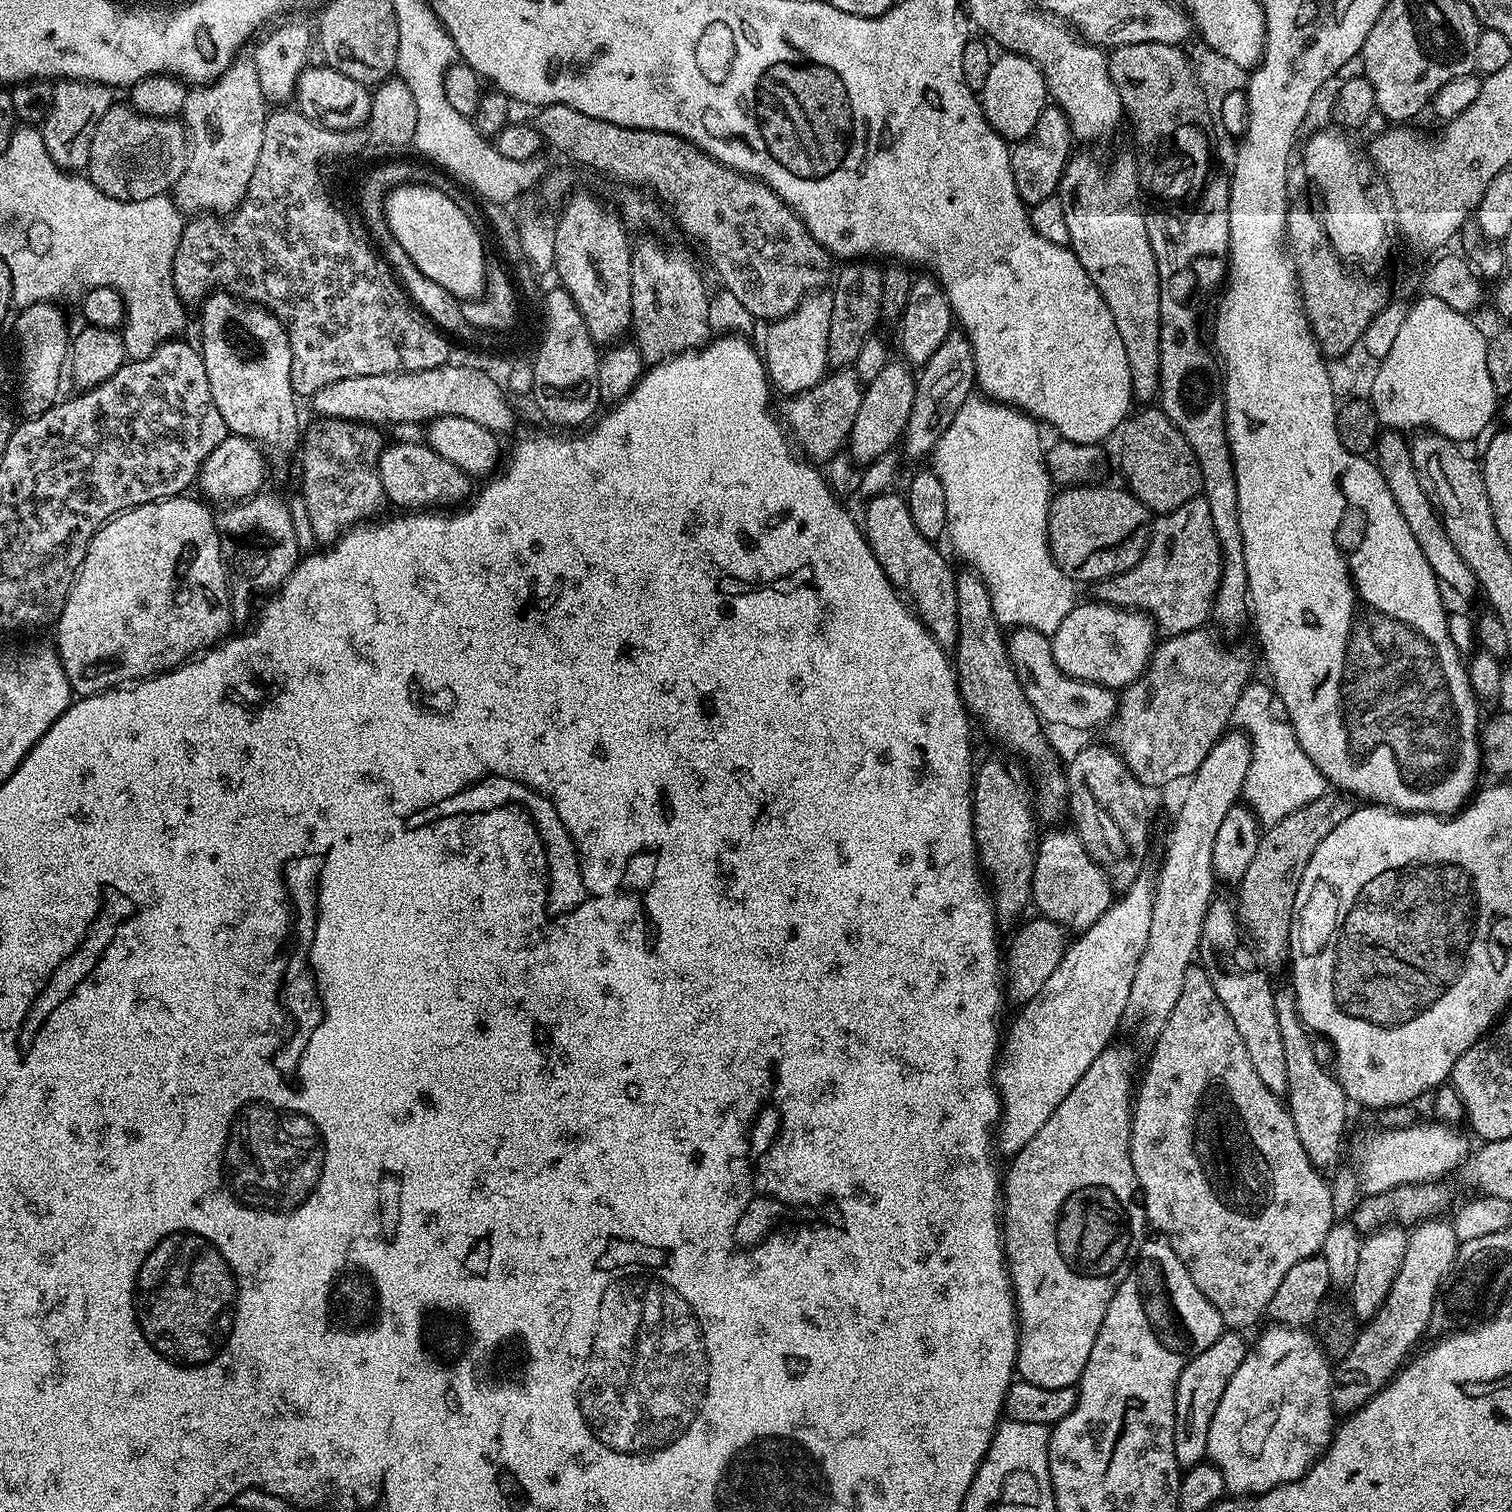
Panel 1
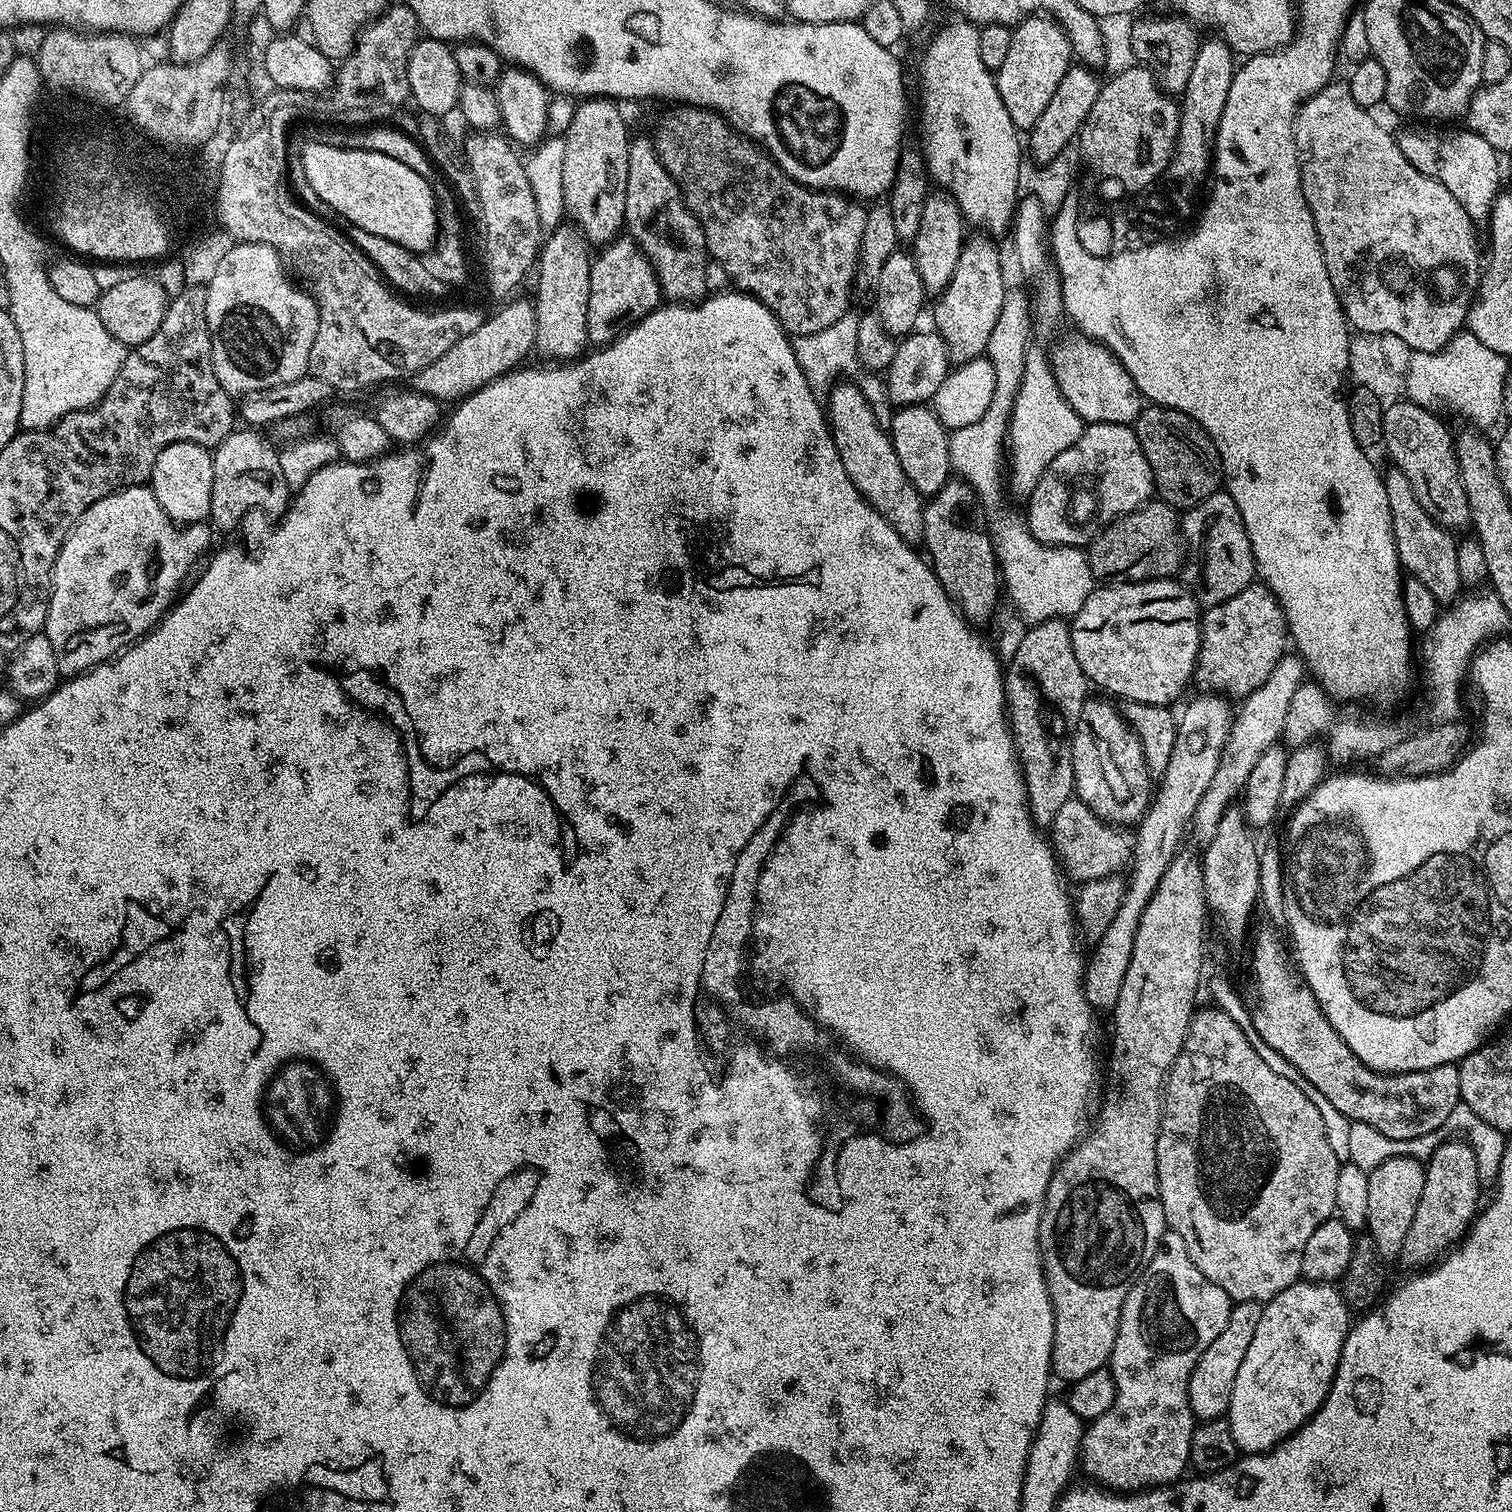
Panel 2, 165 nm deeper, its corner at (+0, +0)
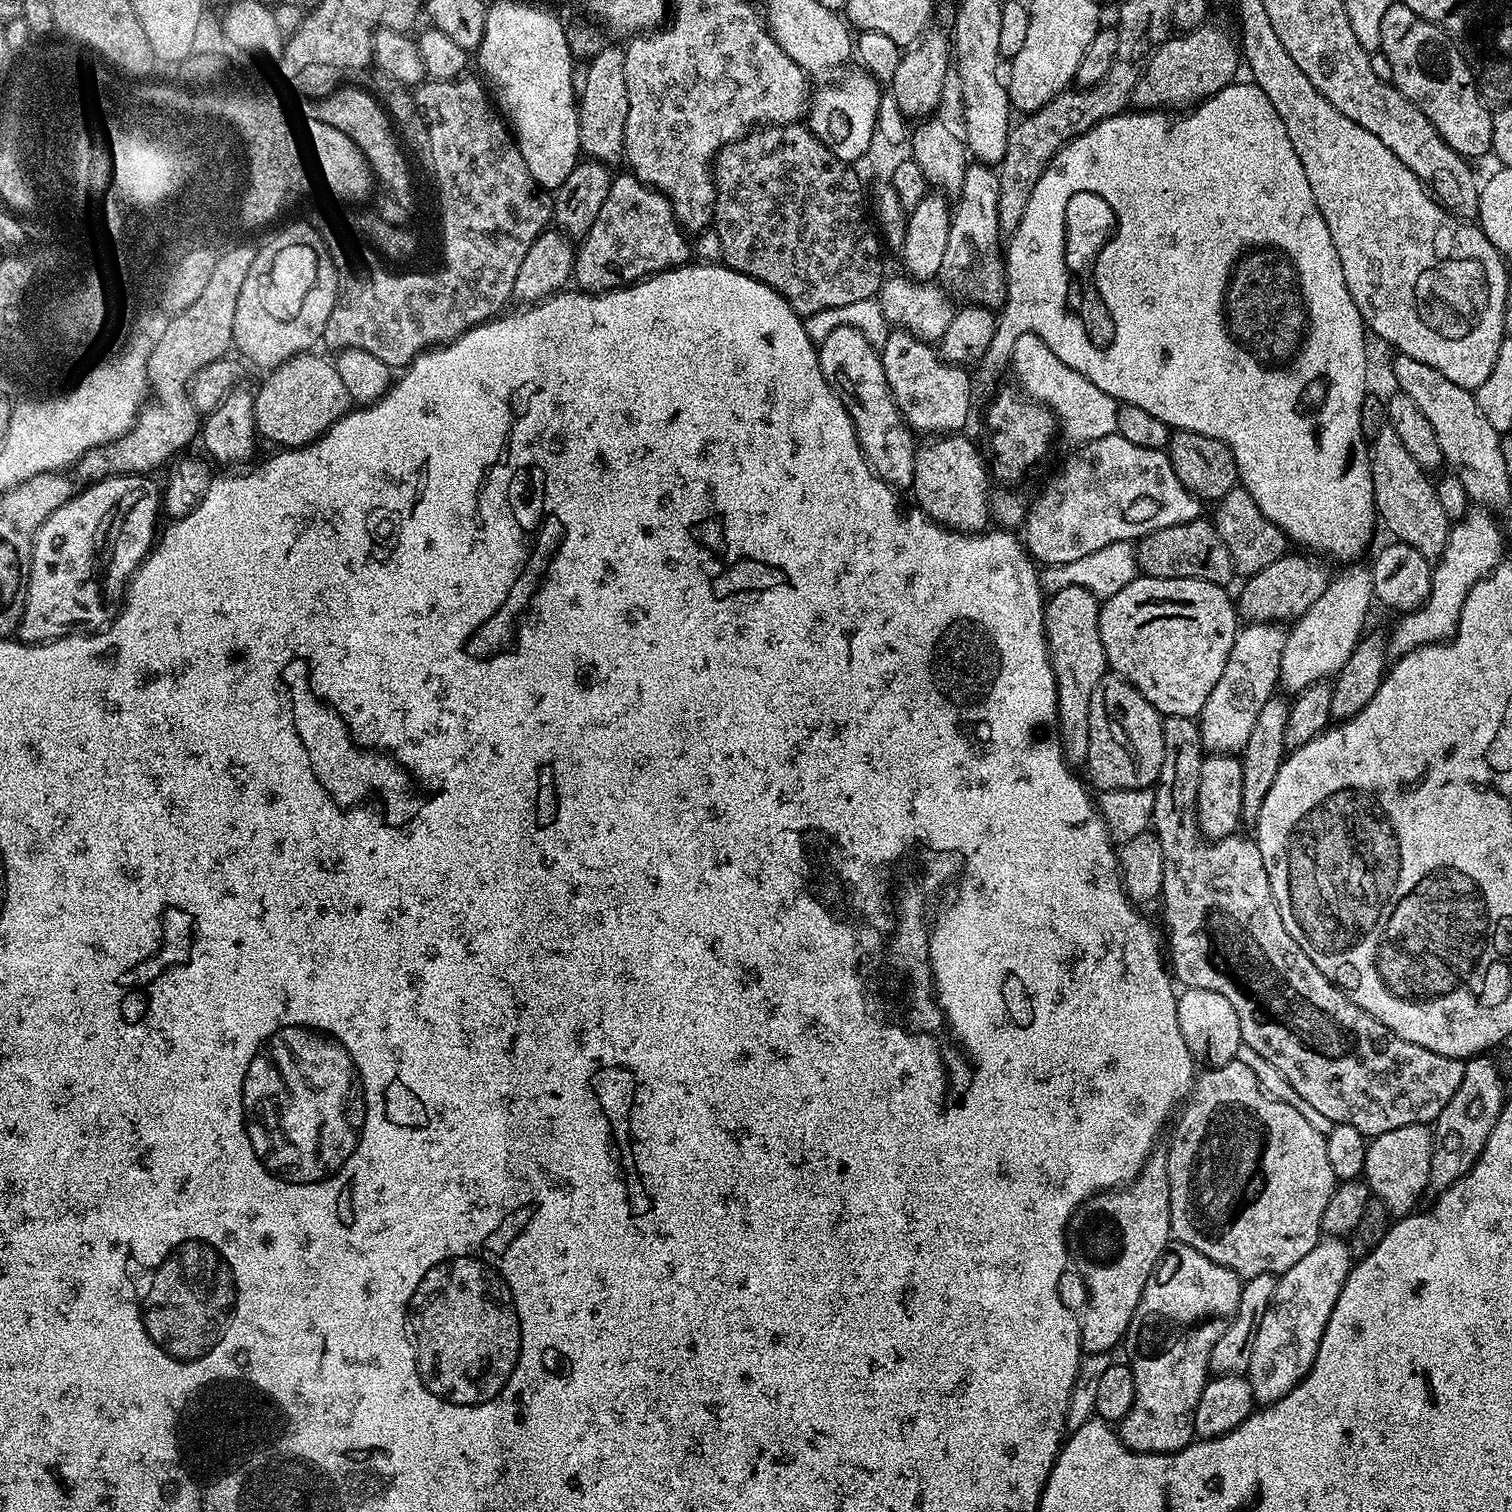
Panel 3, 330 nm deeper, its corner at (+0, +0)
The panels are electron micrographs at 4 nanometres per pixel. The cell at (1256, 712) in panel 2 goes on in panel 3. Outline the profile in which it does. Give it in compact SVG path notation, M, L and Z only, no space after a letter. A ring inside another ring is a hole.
M1360 562L1353 563L1345 567L1348 568L1345 572L1333 575L1322 598L1318 598L1314 606L1310 606L1310 610L1306 610L1306 614L1298 617L1287 629L1278 681L1281 689L1299 694L1312 684L1335 677L1346 658L1350 658L1365 631L1364 619L1368 616L1368 607L1374 604L1372 573L1362 565Z

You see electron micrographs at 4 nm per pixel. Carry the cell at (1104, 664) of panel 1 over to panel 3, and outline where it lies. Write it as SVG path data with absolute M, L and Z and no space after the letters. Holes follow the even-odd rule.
M1143 574L1137 575L1136 579L1131 580L1118 594L1107 597L1100 606L1100 621L1098 630L1102 638L1102 646L1106 650L1108 667L1115 675L1123 680L1129 680L1136 689L1164 716L1191 716L1199 717L1202 706L1206 706L1206 698L1210 698L1210 690L1214 690L1214 685L1218 678L1222 678L1222 670L1226 670L1226 662L1230 658L1230 646L1234 646L1234 638L1238 631L1238 608L1228 597L1227 587L1211 584L1208 580L1195 580L1194 578L1154 578Z

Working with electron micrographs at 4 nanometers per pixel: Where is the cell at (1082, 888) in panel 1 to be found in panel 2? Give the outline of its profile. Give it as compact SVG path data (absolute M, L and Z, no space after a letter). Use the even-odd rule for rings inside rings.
M1073 798L1059 808L1058 814L1054 814L1050 825L1050 843L1056 859L1060 861L1061 869L1073 881L1076 879L1076 882L1083 882L1115 876L1127 869L1136 837L1127 827L1107 824L1105 820L1098 818L1098 814L1094 814L1094 810L1090 810L1090 806Z

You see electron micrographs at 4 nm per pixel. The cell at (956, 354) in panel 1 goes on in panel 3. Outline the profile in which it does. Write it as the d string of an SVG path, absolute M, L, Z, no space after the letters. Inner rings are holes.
M979 162L969 163L966 178L962 178L962 190L952 208L950 242L946 242L946 254L942 257L939 279L964 302L999 309L1008 298L1006 260L1002 255L1002 233L998 218L1000 197L1000 173L995 167Z

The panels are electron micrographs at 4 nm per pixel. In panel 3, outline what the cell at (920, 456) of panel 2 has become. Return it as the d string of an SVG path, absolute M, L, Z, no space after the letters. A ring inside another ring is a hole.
M892 330L889 331L888 337L886 338L886 346L879 349L880 361L882 362L882 370L886 370L886 382L890 386L892 391L892 397L894 402L898 406L898 410L904 415L904 420L907 422L909 428L912 429L913 433L921 434L920 432L932 432L928 434L960 434L965 431L964 427L968 424L968 415L972 412L972 380L968 377L969 369L961 366L953 361L944 359L940 355L939 351L929 341L919 340L914 334L903 330Z

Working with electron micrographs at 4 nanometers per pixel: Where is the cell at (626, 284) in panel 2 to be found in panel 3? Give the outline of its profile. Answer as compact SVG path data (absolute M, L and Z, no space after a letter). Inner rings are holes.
M631 174L619 176L613 175L612 185L610 186L610 194L606 194L606 202L602 202L602 210L598 210L598 218L594 218L594 226L590 226L590 230L579 241L578 247L574 252L574 259L572 261L572 275L574 277L574 284L577 289L586 292L611 292L614 288L627 288L629 284L636 284L640 280L646 280L649 276L657 276L659 272L667 272L670 268L678 268L690 260L690 240L683 228L676 221L676 216L672 213L670 202L659 192L658 189L652 188L648 184L641 182L638 177Z

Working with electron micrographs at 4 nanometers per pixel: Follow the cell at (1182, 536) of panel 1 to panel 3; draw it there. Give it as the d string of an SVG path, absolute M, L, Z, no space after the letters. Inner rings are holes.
M1242 487L1231 488L1230 491L1215 505L1216 517L1214 523L1216 533L1226 542L1226 546L1232 555L1232 561L1236 563L1236 572L1241 577L1253 576L1255 572L1260 572L1270 562L1278 562L1290 548L1290 541L1262 510L1258 510L1258 502L1250 498L1250 494Z

